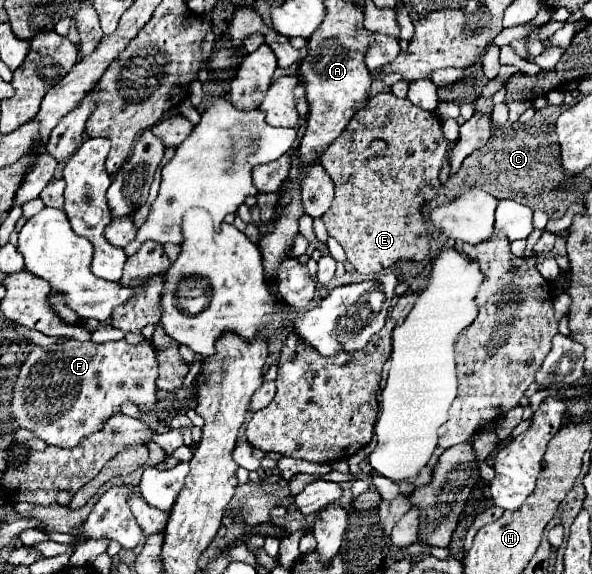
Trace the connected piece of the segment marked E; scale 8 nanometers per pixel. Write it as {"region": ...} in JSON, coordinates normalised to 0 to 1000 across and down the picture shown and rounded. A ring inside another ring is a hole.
{"region":[[[654,160],[630,167],[620,188],[606,192],[590,209],[576,237],[563,244],[563,251],[546,265],[539,286],[566,317],[566,345],[542,383],[556,411],[563,411],[579,429],[586,453],[596,460],[603,474],[633,477],[660,467],[674,453],[715,456],[725,449],[725,411],[711,362],[742,334],[742,300],[755,272],[755,261],[758,244],[748,237],[745,209],[735,195],[711,192],[691,174],[677,174]],[[630,244],[647,244],[654,251],[647,268],[627,265]]]}

